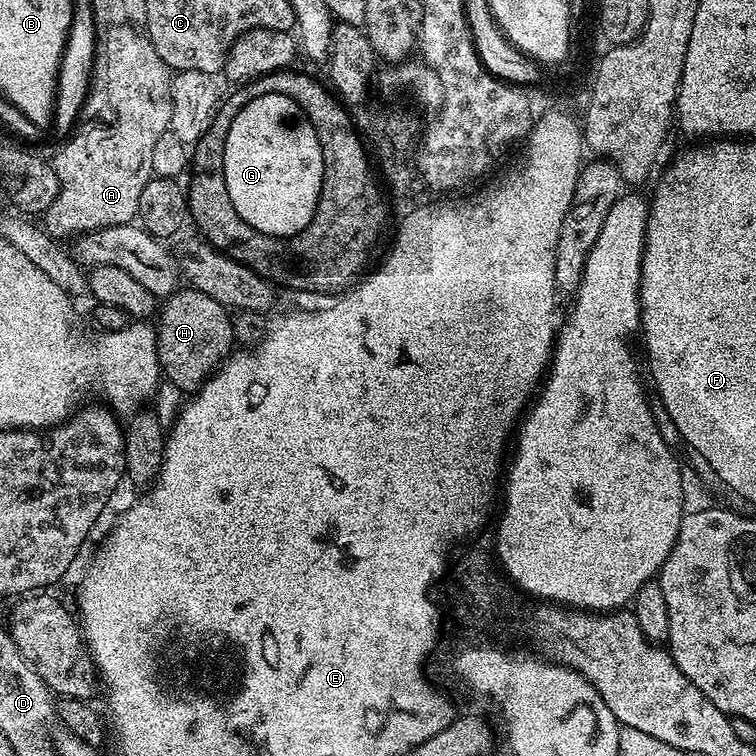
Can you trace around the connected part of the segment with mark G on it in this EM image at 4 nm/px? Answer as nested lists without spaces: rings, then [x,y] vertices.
[[[282,94],[254,98],[234,118],[226,134],[224,165],[234,210],[262,234],[296,236],[317,210],[324,177],[320,143],[299,106]]]

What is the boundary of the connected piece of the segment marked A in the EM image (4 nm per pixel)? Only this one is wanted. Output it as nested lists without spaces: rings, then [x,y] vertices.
[[[119,23],[105,36],[103,33],[94,64],[94,79],[78,117],[80,125],[54,156],[60,189],[58,198],[54,198],[47,212],[43,213],[42,224],[55,238],[75,238],[82,232],[133,223],[140,210],[142,190],[146,190],[146,182],[153,179],[154,146],[158,138],[169,131],[172,122],[173,73],[164,65],[162,58],[158,58],[158,50],[154,50],[152,41],[143,31],[135,32],[131,23]]]

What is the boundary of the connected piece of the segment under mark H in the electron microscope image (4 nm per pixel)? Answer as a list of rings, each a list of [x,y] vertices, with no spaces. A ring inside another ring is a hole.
[[[191,286],[181,287],[163,301],[158,312],[156,349],[167,383],[178,386],[181,393],[191,394],[228,359],[234,348],[232,316],[223,304],[214,302]]]

